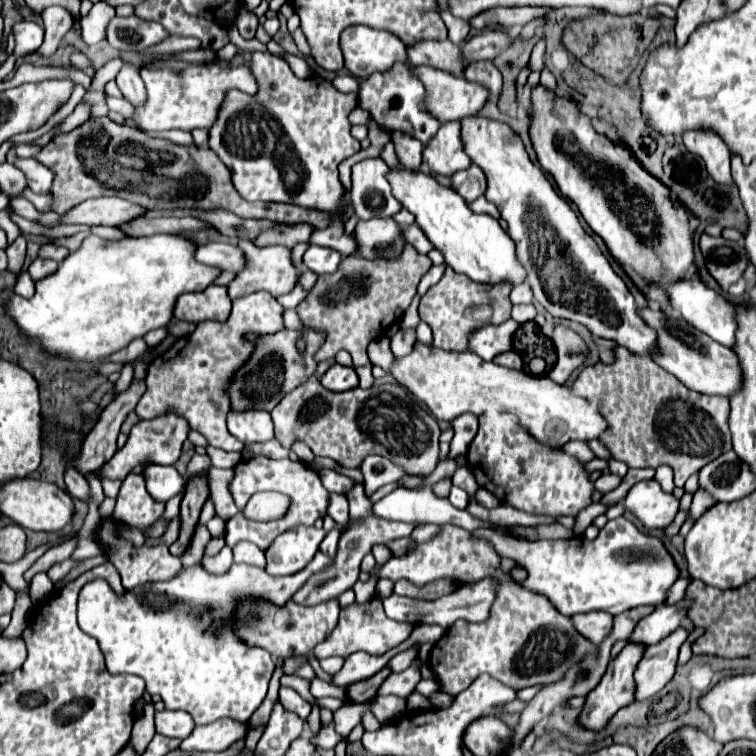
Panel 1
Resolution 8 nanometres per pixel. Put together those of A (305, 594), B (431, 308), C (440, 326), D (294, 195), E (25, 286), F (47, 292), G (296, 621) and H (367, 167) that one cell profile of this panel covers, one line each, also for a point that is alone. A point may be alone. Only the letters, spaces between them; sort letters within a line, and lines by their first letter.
A
B C
D
E
F
G
H

